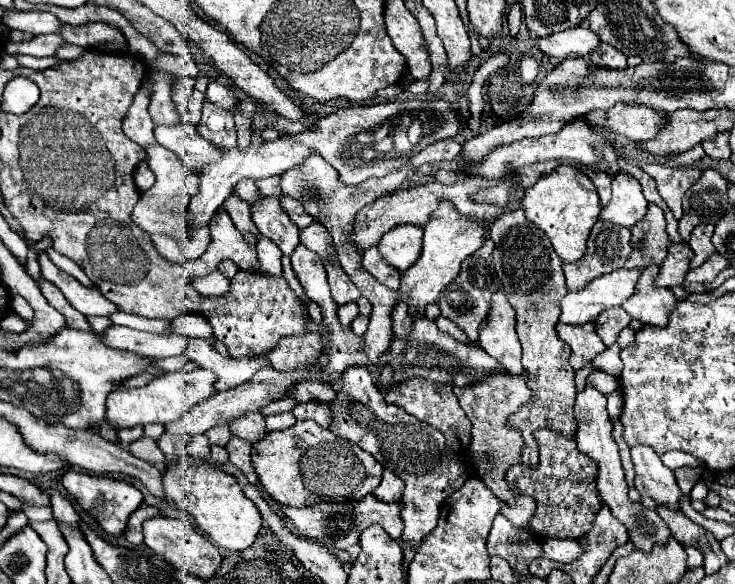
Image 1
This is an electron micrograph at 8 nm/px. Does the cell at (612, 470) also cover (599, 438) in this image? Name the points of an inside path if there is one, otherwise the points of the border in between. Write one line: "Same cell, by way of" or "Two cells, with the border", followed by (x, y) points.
Same cell, by way of (599, 455)

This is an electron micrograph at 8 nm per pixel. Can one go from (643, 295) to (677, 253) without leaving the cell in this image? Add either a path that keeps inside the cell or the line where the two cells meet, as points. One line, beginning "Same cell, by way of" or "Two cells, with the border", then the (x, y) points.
Two cells, with the border (659, 267), (659, 274), (656, 276), (654, 284), (662, 288), (670, 289)

